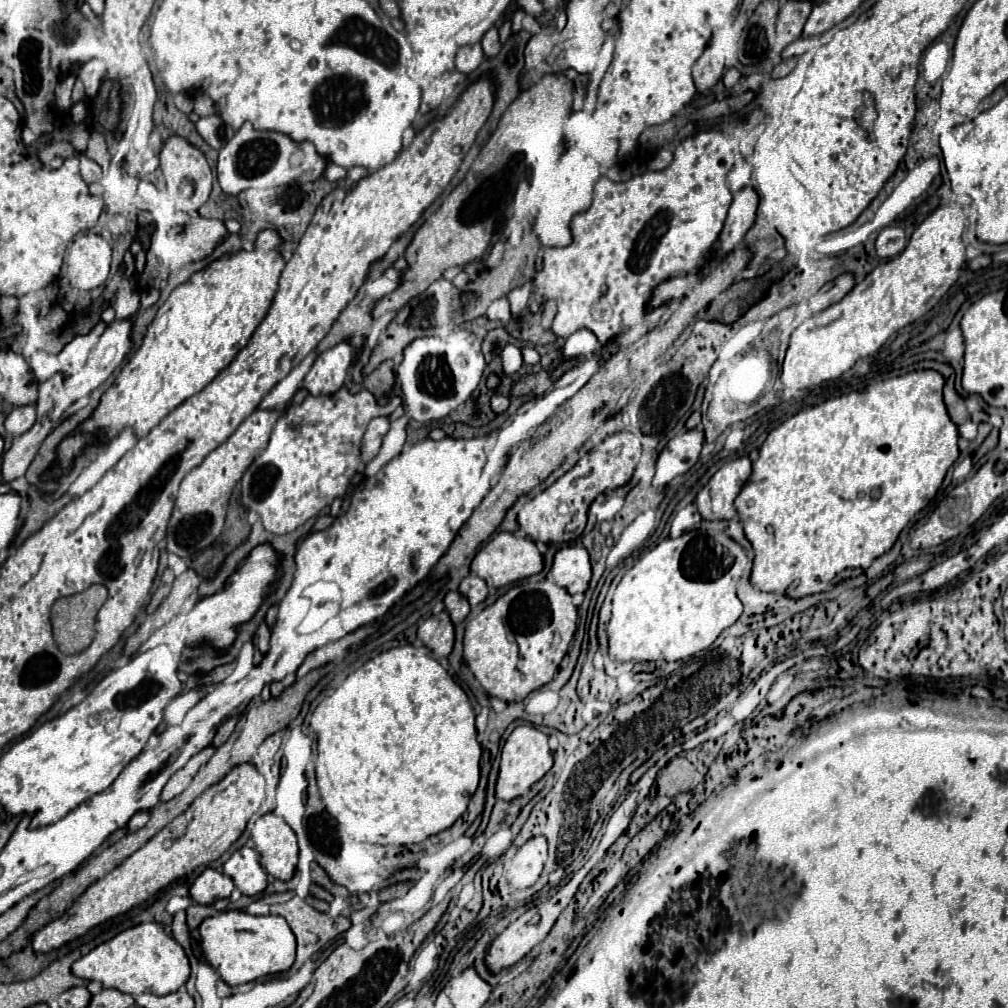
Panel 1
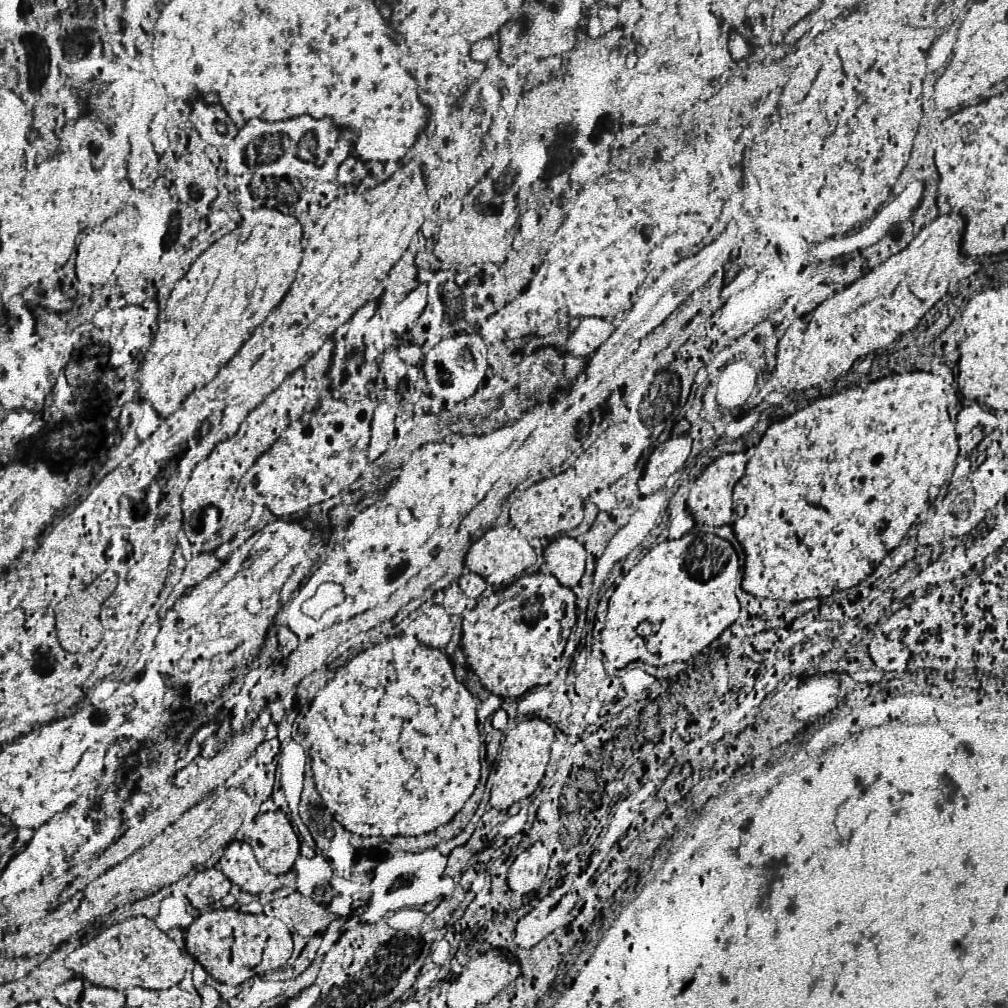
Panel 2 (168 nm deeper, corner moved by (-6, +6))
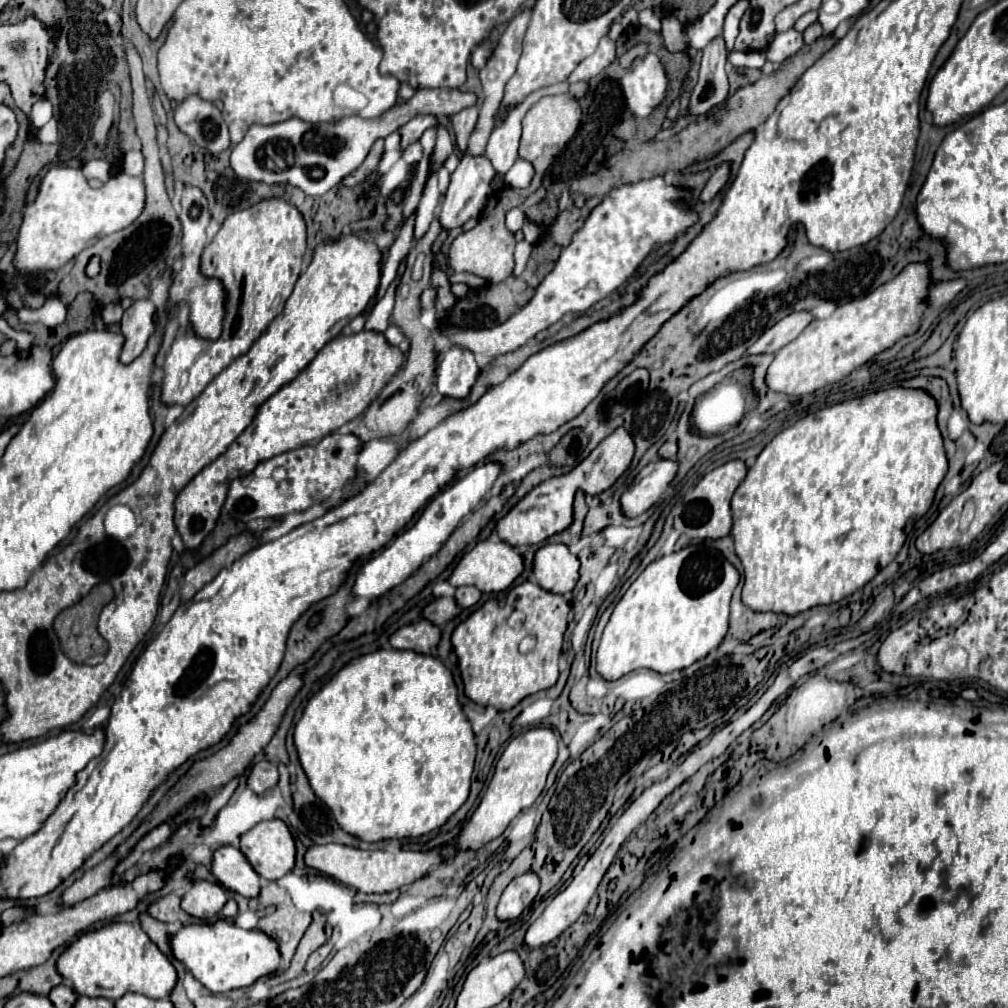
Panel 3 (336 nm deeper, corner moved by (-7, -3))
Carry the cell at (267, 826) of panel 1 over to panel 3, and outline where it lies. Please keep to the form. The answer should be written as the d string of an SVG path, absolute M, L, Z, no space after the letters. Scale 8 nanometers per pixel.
M282 819L262 821L244 833L242 853L252 869L268 881L284 877L296 863L296 843Z

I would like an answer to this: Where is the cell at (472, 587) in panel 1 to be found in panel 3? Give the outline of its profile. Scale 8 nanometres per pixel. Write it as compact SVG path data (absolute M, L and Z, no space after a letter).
M458 587L456 589L456 601L464 609L476 605L480 601L480 597L482 597L482 593L476 587Z

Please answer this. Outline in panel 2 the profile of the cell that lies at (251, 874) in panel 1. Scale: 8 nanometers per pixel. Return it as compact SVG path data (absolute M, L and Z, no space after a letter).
M233 840L225 846L221 858L221 870L243 892L251 894L267 892L267 872L261 866L261 862L257 862L253 846L247 840Z

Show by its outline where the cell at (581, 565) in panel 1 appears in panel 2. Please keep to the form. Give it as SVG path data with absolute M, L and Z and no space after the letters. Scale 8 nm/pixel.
M559 536L545 550L545 564L561 584L573 588L585 574L587 550L579 538Z

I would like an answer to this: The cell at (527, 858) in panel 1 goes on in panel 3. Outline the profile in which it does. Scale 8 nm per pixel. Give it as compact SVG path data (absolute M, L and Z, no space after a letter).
M524 873L518 875L516 879L510 881L510 885L504 889L500 903L498 903L498 919L516 919L538 895L540 889L540 879L536 873Z

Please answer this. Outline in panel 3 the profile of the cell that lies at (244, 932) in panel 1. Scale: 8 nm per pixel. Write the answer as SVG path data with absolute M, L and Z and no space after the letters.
M218 919L214 923L184 925L178 933L172 935L170 943L174 957L180 959L186 969L212 993L226 993L232 989L250 987L260 977L276 973L282 961L276 939L258 929L240 929L224 919Z

